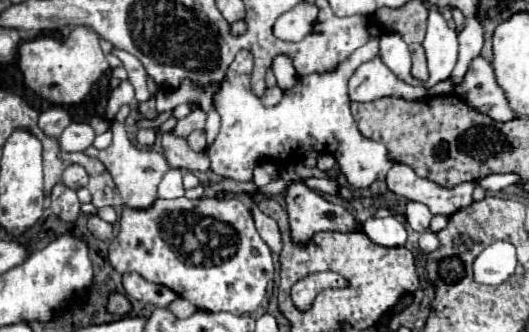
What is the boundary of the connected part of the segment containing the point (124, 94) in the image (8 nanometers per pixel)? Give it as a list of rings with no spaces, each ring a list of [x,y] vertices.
[[[126,80],[126,82],[122,82],[118,88],[112,90],[110,100],[108,100],[108,106],[106,106],[106,118],[108,118],[108,120],[114,120],[118,108],[120,108],[122,104],[130,104],[132,100],[134,100],[134,88],[132,88],[132,84]]]

